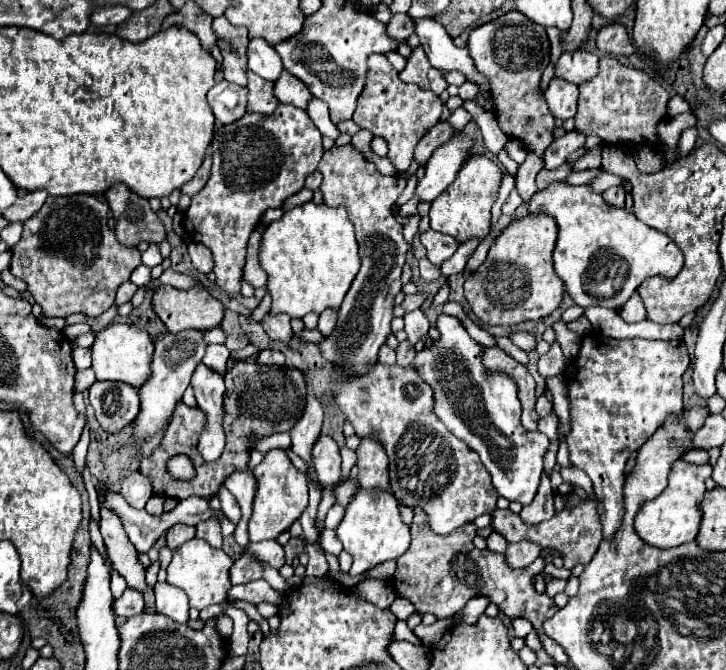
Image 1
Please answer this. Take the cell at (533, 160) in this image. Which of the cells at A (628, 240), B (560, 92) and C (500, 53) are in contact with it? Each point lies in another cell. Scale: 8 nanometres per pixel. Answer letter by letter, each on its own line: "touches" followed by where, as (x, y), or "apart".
A: touches (530, 196)
B: apart
C: touches (535, 154)

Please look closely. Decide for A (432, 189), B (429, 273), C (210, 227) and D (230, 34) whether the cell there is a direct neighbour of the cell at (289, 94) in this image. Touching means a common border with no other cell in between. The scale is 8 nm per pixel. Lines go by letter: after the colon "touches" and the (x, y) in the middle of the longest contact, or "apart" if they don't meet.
A: apart
B: apart
C: touches (293, 105)
D: apart

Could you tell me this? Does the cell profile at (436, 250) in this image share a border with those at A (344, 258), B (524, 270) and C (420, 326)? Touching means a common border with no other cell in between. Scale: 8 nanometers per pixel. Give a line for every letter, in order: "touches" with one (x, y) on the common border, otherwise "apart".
A: apart
B: apart
C: apart

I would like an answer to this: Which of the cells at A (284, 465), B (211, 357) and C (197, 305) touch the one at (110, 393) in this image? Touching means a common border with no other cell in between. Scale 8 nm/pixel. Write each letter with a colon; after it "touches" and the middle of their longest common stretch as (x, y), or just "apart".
A: apart
B: apart
C: apart

